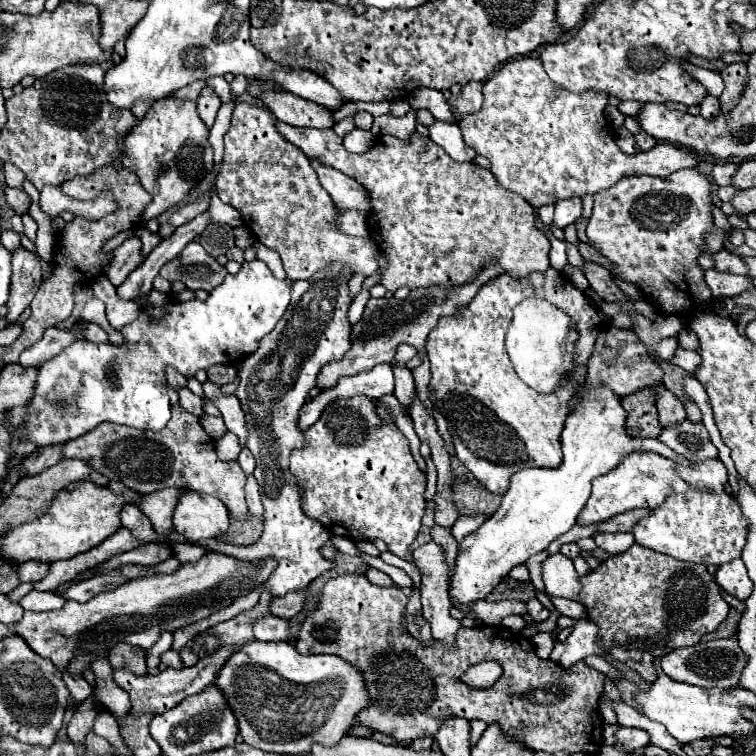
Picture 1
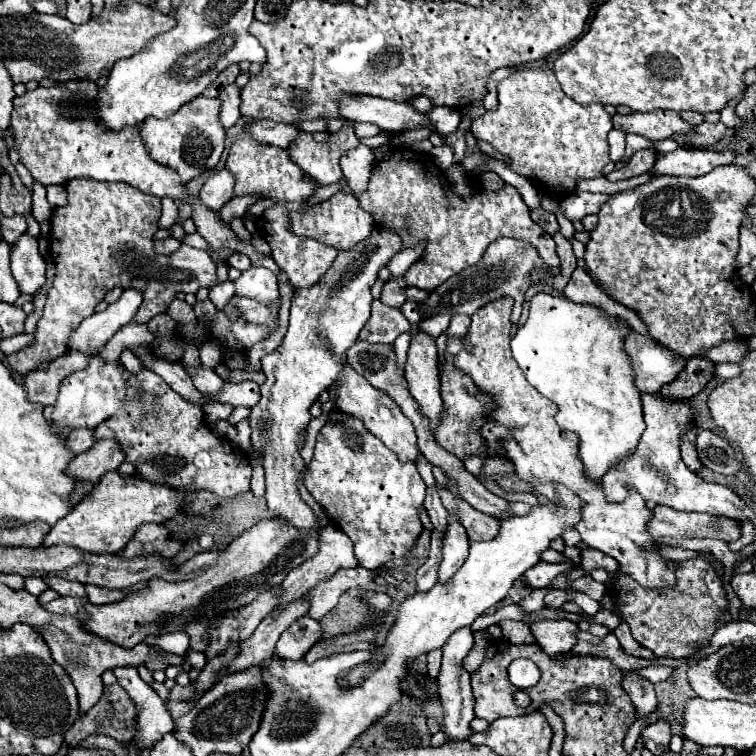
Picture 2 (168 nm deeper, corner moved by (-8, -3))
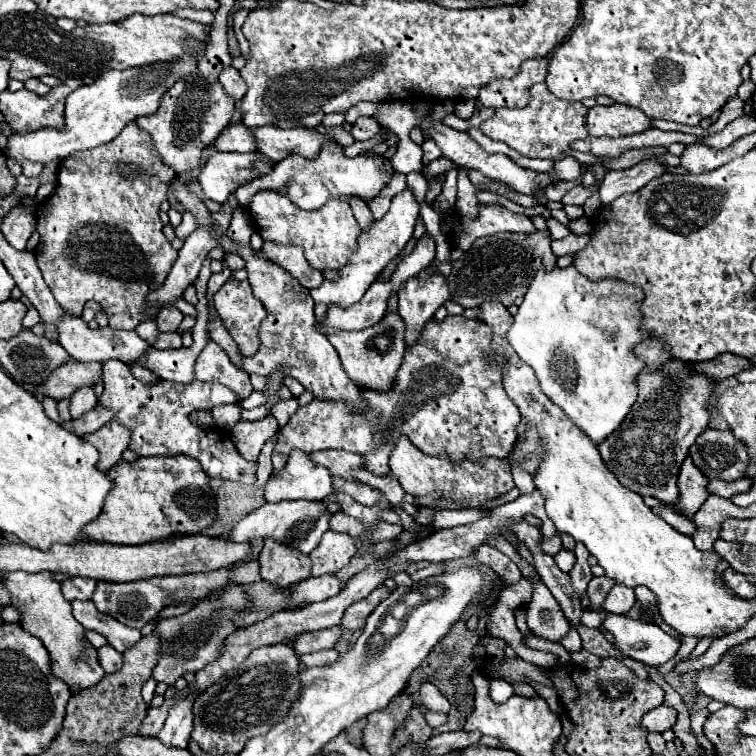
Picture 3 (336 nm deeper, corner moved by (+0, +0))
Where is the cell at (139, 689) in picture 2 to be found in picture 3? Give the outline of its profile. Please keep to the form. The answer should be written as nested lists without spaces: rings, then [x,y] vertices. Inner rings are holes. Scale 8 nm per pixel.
[[[112,646],[98,648],[98,658],[100,658],[100,666],[104,668],[106,674],[118,672],[122,668],[122,654],[116,652]]]

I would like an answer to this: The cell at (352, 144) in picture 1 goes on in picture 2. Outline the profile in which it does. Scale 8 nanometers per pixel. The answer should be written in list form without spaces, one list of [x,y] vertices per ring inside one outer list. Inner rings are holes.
[[[358,145],[356,149],[348,151],[344,159],[340,159],[342,173],[348,179],[348,187],[356,197],[360,197],[366,191],[364,187],[368,187],[372,165],[374,165],[374,153],[366,145]]]

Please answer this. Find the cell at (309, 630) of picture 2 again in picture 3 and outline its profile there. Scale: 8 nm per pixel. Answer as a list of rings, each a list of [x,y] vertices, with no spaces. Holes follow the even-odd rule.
[[[328,628],[328,630],[316,630],[316,632],[304,632],[294,638],[292,648],[298,656],[306,652],[318,652],[324,648],[334,648],[334,644],[340,638],[340,628]]]

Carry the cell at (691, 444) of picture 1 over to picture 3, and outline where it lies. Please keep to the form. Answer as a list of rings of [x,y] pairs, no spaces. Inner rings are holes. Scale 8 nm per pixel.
[[[706,428],[690,448],[690,456],[702,474],[710,480],[738,480],[744,476],[748,466],[744,444],[728,430],[722,432]]]

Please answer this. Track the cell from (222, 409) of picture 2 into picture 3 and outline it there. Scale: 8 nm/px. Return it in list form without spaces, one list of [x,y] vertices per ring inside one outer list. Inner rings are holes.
[[[226,404],[226,406],[216,406],[210,412],[212,412],[212,416],[220,428],[230,430],[240,420],[242,408],[240,408],[240,404]]]

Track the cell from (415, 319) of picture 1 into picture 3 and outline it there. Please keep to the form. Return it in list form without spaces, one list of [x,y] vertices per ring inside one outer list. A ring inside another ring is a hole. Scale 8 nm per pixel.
[[[492,234],[480,238],[464,252],[452,266],[452,274],[446,278],[450,298],[462,308],[476,308],[482,302],[498,300],[504,306],[512,306],[518,296],[524,296],[538,270],[554,268],[554,252],[550,250],[550,234]]]

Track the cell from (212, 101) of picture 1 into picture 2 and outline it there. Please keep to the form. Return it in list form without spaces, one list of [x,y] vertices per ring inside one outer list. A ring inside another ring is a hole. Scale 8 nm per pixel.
[[[236,83],[228,85],[222,93],[222,111],[220,111],[220,121],[224,125],[224,129],[230,129],[238,117],[240,117],[240,87]]]

